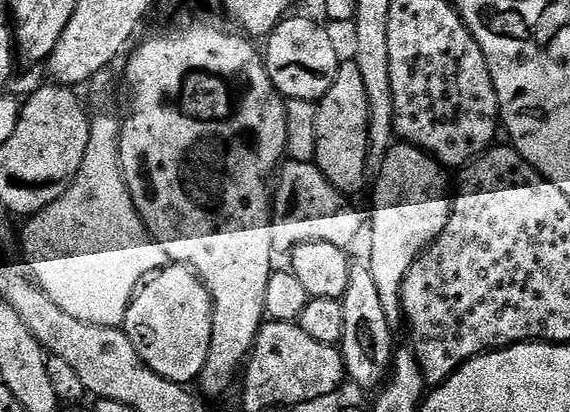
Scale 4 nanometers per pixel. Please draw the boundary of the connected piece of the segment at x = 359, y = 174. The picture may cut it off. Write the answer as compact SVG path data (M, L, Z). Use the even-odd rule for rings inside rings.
M354 61L341 62L334 85L318 100L316 108L316 157L314 160L330 185L345 193L353 193L364 183L368 171L368 102L362 73Z

